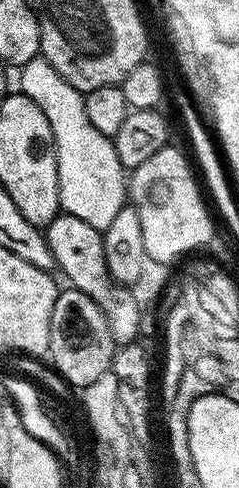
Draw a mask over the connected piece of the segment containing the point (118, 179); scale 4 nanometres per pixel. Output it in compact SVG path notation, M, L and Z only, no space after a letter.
M56 77L54 81L27 82L21 86L21 93L29 96L29 100L45 112L53 128L62 213L77 216L77 220L85 220L85 224L107 227L116 219L127 198L123 165L117 160L114 141L89 124L89 116L85 116L84 95L64 78Z

